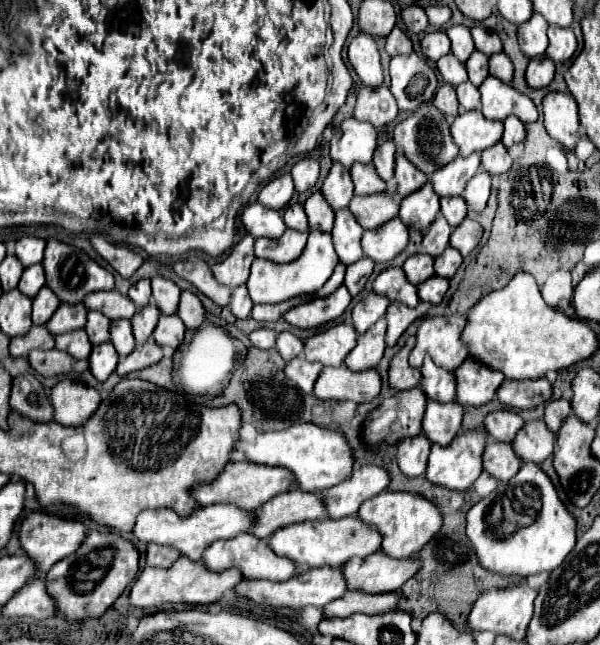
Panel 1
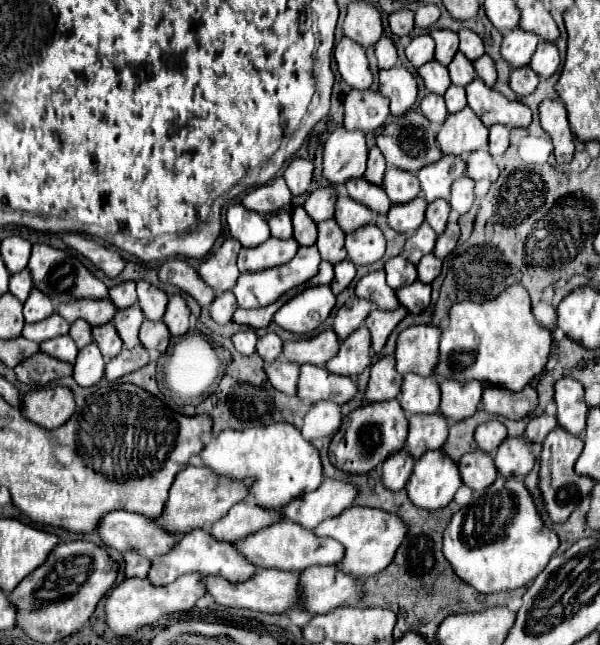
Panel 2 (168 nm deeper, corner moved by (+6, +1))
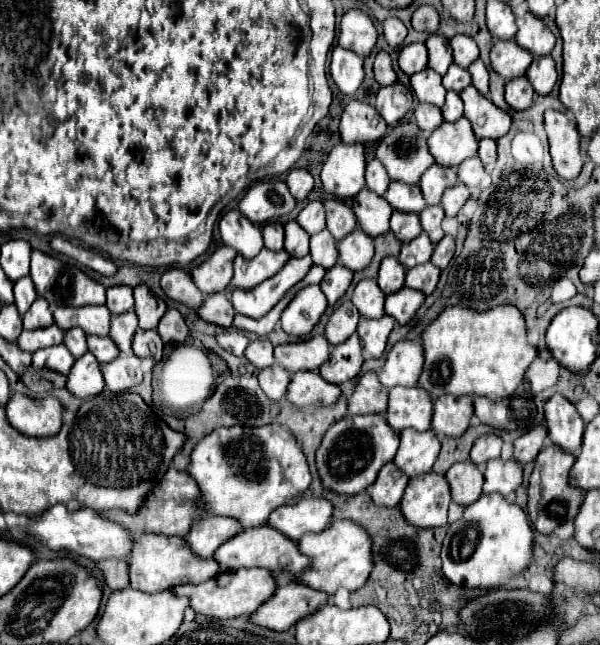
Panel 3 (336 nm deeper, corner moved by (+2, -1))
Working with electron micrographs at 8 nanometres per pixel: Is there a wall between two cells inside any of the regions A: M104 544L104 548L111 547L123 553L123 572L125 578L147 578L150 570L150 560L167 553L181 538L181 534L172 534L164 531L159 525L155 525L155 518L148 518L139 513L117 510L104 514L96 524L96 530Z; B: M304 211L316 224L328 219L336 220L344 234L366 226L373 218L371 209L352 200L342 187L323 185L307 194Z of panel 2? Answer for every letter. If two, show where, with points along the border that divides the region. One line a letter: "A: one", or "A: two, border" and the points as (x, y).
A: two, border (123, 553), (127, 551), (137, 552), (149, 560)
B: two, border (337, 187), (335, 203), (333, 218)

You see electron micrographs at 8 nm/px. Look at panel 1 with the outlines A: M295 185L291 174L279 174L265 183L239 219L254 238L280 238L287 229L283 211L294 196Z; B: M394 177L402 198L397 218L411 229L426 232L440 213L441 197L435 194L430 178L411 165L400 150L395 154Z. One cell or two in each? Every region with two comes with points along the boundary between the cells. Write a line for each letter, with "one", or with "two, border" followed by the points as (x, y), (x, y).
A: two, border (254, 199), (268, 206), (281, 212)
B: two, border (429, 180), (415, 190), (402, 199)

